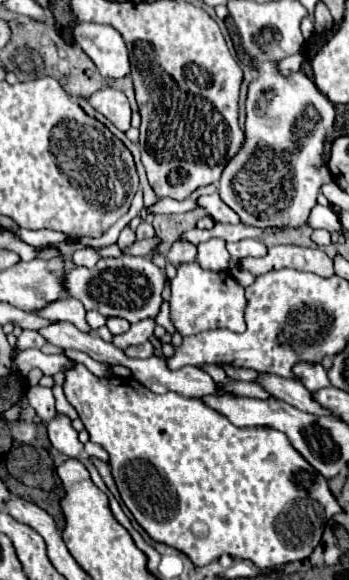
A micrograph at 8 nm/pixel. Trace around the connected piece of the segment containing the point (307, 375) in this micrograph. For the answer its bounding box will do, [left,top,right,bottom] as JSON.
[294,362,330,392]

